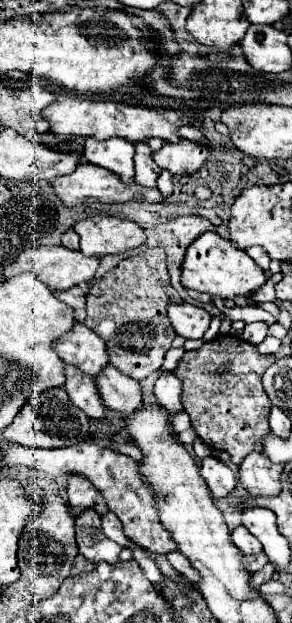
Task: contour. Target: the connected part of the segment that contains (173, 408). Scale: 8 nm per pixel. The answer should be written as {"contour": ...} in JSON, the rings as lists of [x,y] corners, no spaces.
{"contour":[[[167,373],[167,375],[159,375],[157,383],[155,383],[155,389],[153,389],[153,395],[155,395],[155,403],[167,411],[167,421],[171,425],[173,421],[173,415],[177,415],[179,411],[183,411],[181,407],[181,401],[179,401],[179,395],[181,395],[181,385],[179,381],[175,379],[173,373]]]}

